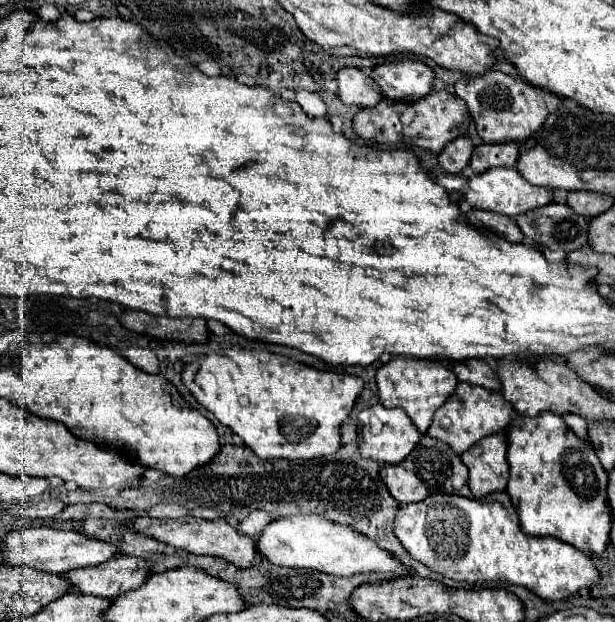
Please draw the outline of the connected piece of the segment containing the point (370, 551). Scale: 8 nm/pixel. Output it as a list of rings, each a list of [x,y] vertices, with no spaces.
[[[294,515],[294,517],[276,517],[270,521],[262,533],[256,537],[256,551],[268,563],[278,567],[292,569],[312,569],[328,575],[350,577],[368,571],[384,571],[394,575],[408,575],[408,567],[400,565],[390,553],[378,549],[370,539],[354,533],[346,525],[334,525],[318,515]]]

